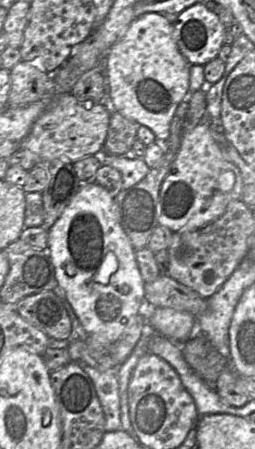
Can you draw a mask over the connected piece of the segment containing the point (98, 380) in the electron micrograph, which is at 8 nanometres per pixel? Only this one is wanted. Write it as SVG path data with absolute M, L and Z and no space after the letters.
M87 364L79 365L94 383L98 399L105 415L105 431L121 430L120 393L117 371L99 371Z

